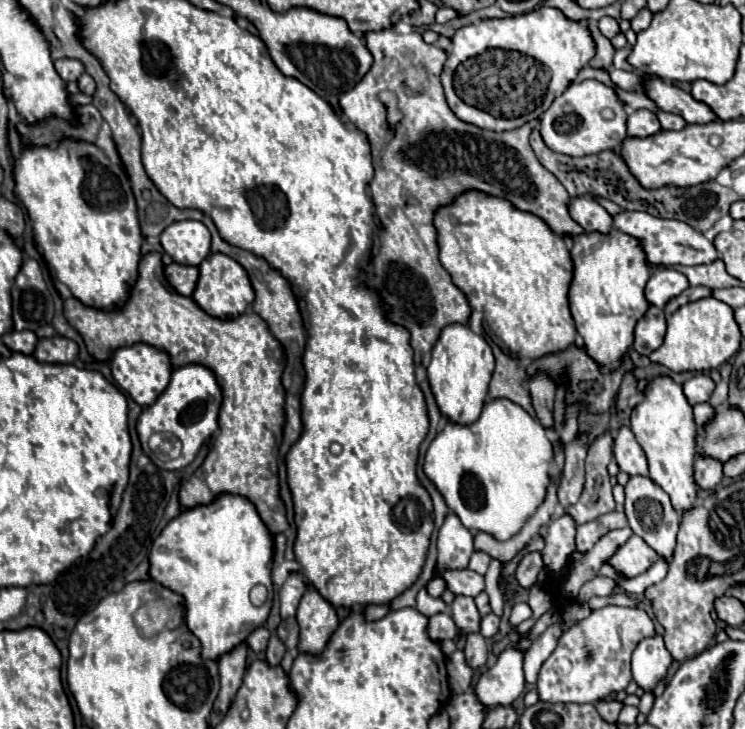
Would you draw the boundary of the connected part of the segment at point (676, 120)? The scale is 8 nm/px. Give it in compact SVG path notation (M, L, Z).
M656 112L662 130L682 130L686 126L686 122L682 120L682 116L676 114L668 114L668 112Z

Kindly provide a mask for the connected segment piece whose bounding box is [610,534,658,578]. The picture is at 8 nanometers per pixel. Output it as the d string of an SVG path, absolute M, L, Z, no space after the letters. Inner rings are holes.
M634 534L622 548L618 548L618 552L610 558L610 564L626 578L634 578L646 572L654 560L658 560L658 554L640 536Z

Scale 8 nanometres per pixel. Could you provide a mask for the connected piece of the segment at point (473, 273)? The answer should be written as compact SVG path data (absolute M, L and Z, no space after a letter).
M470 190L458 194L450 204L440 206L434 214L438 232L440 262L452 276L452 282L466 294L470 306L484 314L484 324L518 358L542 358L564 350L576 338L574 320L568 308L568 288L572 282L572 260L562 236L554 234L548 224L532 212L514 208L508 200L486 196L486 192Z

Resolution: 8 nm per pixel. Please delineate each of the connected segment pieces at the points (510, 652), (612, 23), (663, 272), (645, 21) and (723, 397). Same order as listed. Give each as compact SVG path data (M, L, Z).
M512 642L498 656L498 662L480 676L474 690L486 708L512 704L522 694L526 684L522 672L522 660L524 652L516 648L516 642Z
M604 16L604 18L598 22L598 28L600 28L600 32L602 32L606 38L614 38L614 36L620 32L618 22L616 22L614 18L610 18L610 16Z
M658 268L646 284L646 298L652 306L662 308L670 298L676 298L688 286L688 278L682 272L674 268Z
M644 8L644 10L638 12L638 16L632 20L632 30L634 30L634 32L642 32L642 30L646 30L646 28L650 26L650 22L652 22L652 12L650 12L648 8Z
M720 380L716 384L716 390L714 390L712 398L710 398L710 404L716 406L716 408L720 408L722 404L726 404L726 400L728 400L728 382L726 380Z

